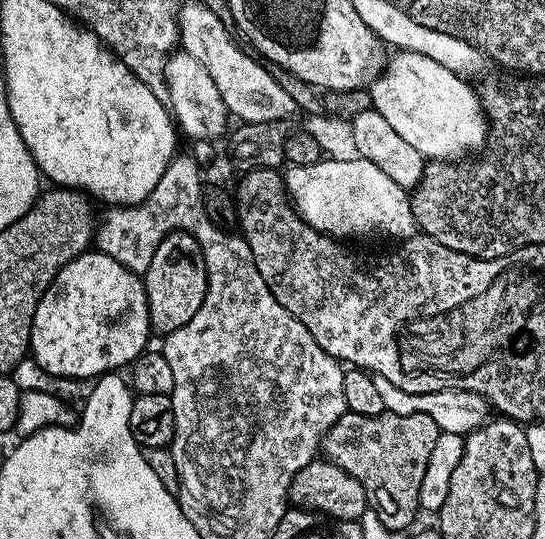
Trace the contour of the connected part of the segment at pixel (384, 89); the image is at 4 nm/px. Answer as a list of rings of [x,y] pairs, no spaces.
[[[396,51],[393,56],[370,84],[371,110],[382,113],[386,122],[402,136],[402,141],[414,145],[414,149],[418,149],[425,160],[460,161],[467,151],[479,152],[489,138],[490,128],[477,88],[472,88],[471,82],[450,73],[450,69],[438,65],[438,61],[430,61],[430,57],[422,57],[420,53]]]

